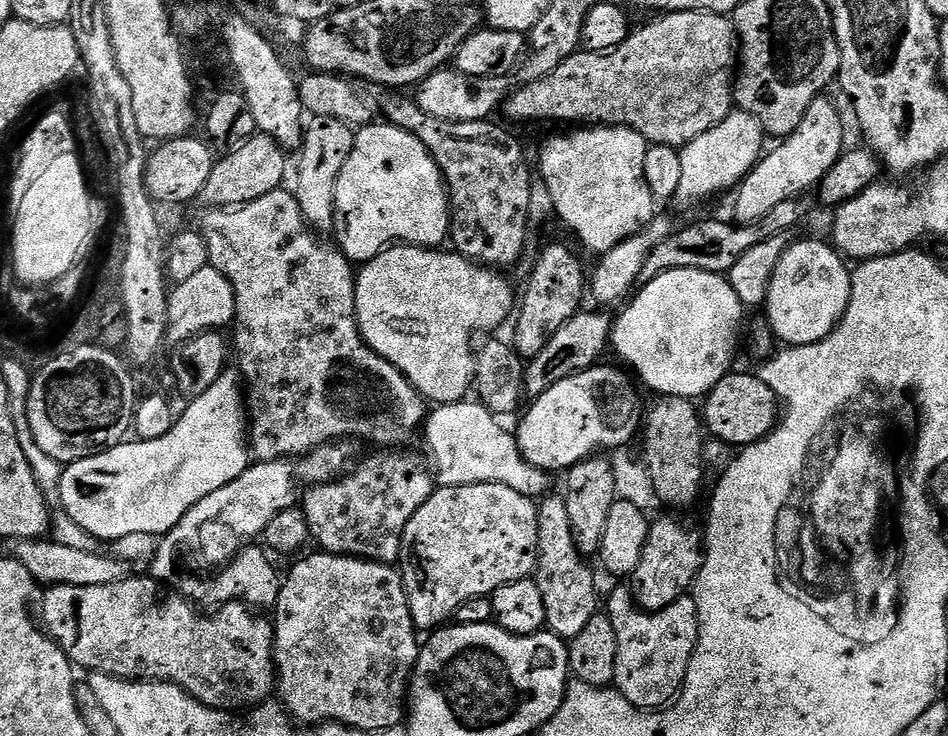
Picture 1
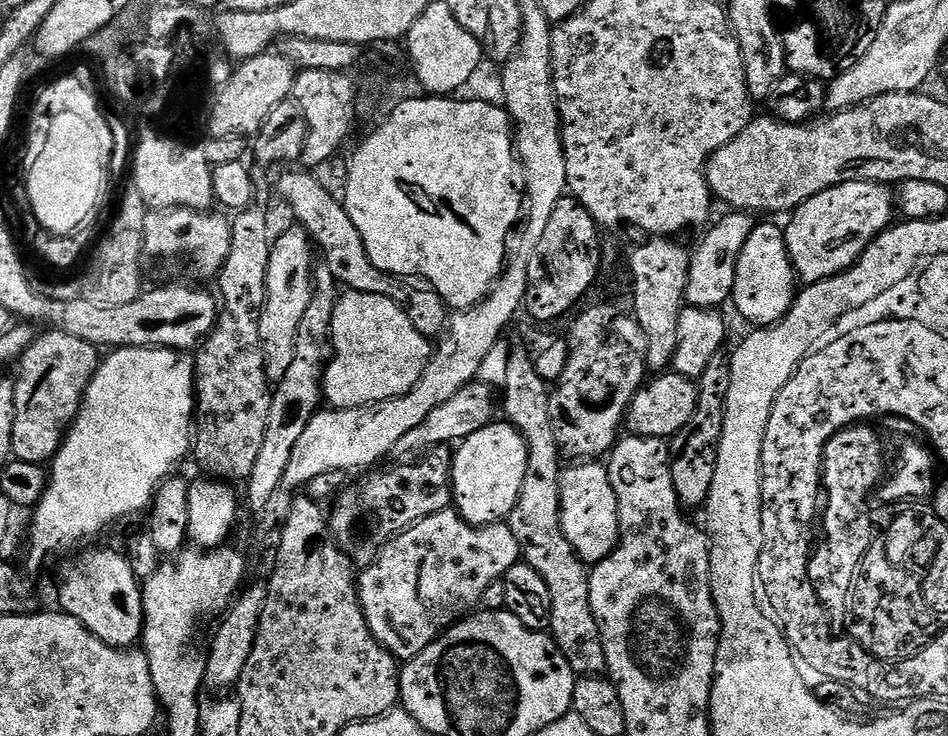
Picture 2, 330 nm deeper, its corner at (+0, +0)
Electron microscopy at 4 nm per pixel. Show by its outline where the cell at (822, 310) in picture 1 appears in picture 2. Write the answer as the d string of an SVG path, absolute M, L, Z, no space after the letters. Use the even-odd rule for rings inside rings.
M757 223L752 229L750 238L746 238L746 246L742 246L740 257L736 263L734 274L734 290L730 301L731 307L736 307L736 312L744 320L749 320L752 326L767 326L776 324L792 309L792 301L798 295L798 277L792 268L790 254L786 250L784 233L779 227L772 224Z

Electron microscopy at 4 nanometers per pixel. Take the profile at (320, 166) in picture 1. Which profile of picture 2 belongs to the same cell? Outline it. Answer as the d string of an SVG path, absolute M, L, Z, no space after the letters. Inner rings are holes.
M291 226L275 237L270 250L270 266L266 266L266 310L260 319L262 350L269 381L286 378L286 370L294 362L294 346L298 342L298 326L312 297L312 270L314 245L312 237L302 226Z

